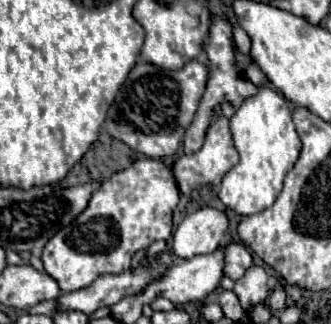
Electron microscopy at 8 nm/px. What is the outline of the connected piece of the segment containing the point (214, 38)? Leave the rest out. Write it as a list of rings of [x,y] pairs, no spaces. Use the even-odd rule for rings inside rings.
[[[214,18],[212,20],[212,26],[210,26],[210,34],[208,34],[208,40],[206,40],[206,54],[208,54],[208,68],[210,68],[210,84],[200,100],[200,106],[198,106],[198,112],[196,112],[196,118],[194,122],[188,126],[186,134],[184,134],[184,154],[190,154],[190,152],[196,152],[198,148],[202,148],[202,140],[204,140],[204,134],[208,130],[208,124],[211,124],[213,116],[213,109],[216,104],[228,100],[232,102],[236,108],[250,96],[254,96],[258,92],[258,88],[246,80],[246,78],[240,78],[240,74],[236,72],[234,68],[234,46],[232,46],[232,26],[228,20],[222,20],[222,18]]]

